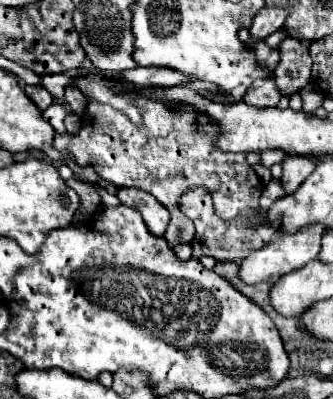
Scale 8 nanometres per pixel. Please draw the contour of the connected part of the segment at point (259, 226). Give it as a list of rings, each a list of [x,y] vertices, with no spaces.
[[[191,187],[191,191],[185,191],[185,195],[181,195],[179,199],[179,209],[195,223],[195,237],[191,241],[195,259],[211,255],[217,257],[219,261],[239,261],[247,257],[253,249],[265,247],[275,235],[275,227],[267,227],[265,223],[255,223],[251,215],[237,217],[237,221],[221,221],[213,211],[211,193],[203,187]]]

